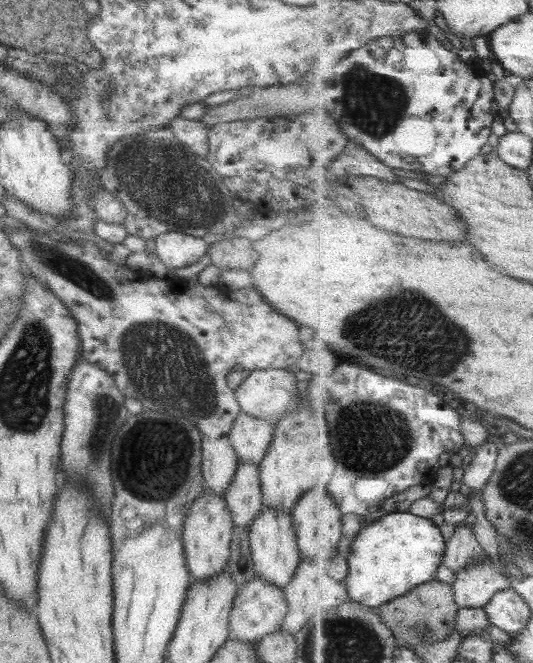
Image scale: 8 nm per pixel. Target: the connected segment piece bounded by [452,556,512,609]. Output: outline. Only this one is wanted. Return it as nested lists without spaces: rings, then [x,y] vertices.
[[[486,556],[483,563],[456,574],[452,588],[461,609],[485,607],[500,591],[508,590],[512,585],[507,574],[501,574]]]

